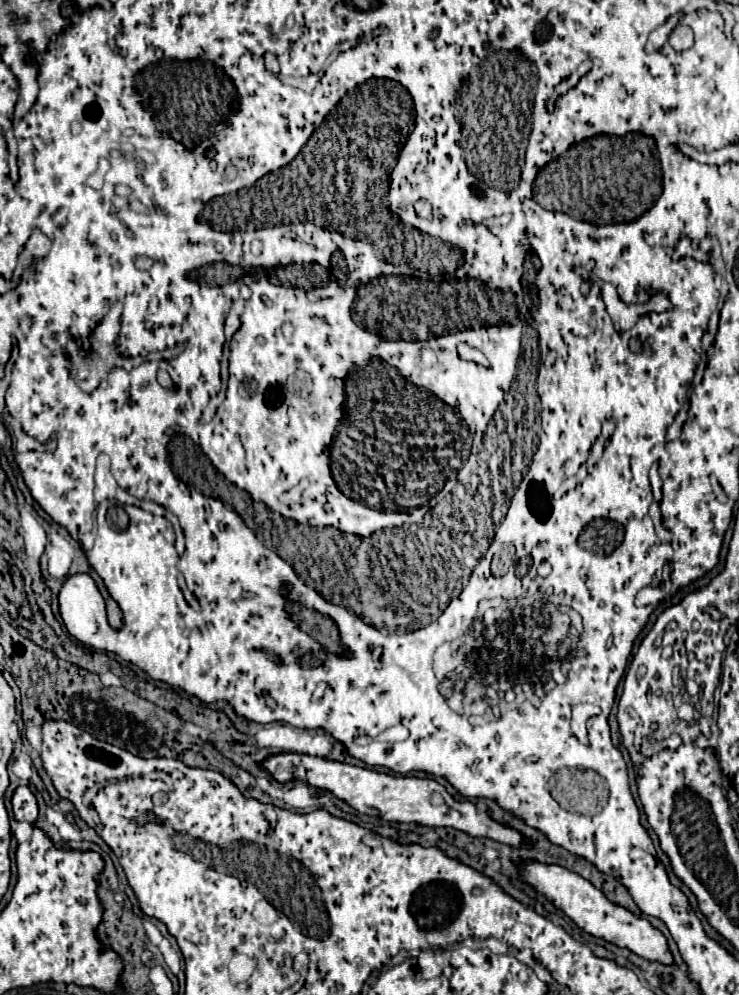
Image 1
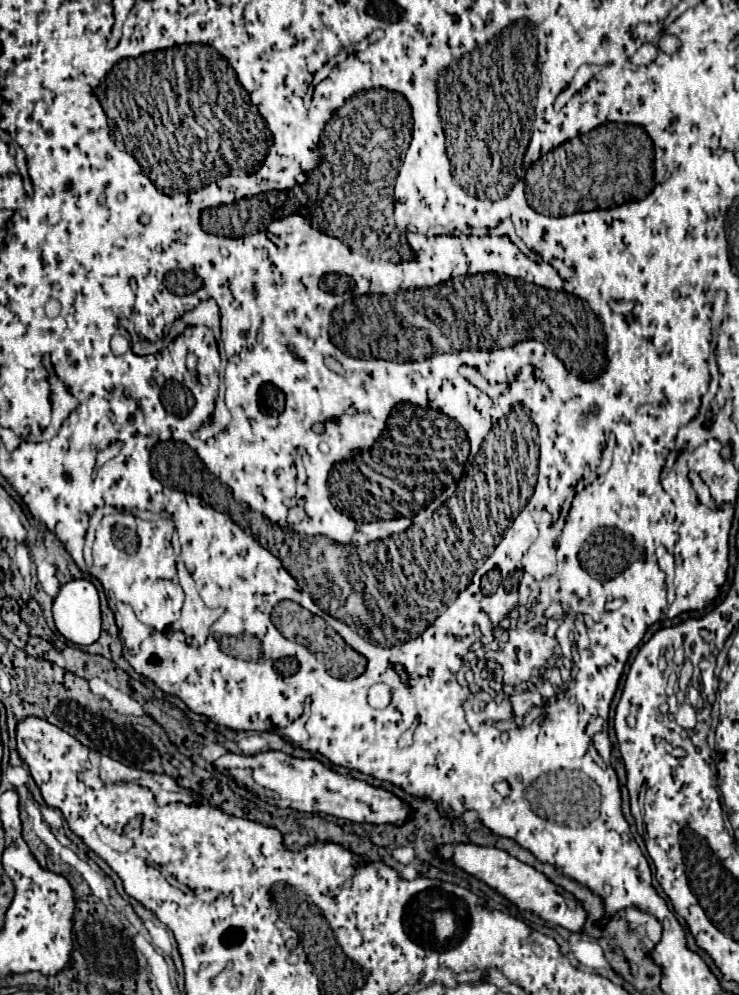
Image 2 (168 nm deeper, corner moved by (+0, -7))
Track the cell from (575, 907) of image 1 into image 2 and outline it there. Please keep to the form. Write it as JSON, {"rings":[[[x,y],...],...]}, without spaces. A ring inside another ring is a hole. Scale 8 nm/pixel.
{"rings":[[[452,844],[452,846],[454,846],[454,854],[450,860],[444,860],[444,862],[450,862],[456,868],[464,870],[466,874],[488,884],[506,900],[510,900],[514,906],[518,906],[520,910],[530,910],[538,914],[540,918],[544,918],[546,922],[554,922],[572,932],[582,930],[584,920],[586,920],[584,908],[578,904],[578,900],[572,894],[552,884],[542,872],[534,870],[528,864],[522,864],[520,860],[516,860],[514,856],[498,848],[486,848],[486,846],[476,846],[476,844]]]}

